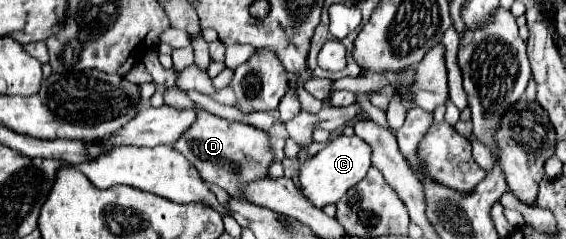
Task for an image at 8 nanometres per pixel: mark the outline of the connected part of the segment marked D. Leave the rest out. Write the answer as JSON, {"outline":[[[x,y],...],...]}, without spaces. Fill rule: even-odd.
{"outline":[[[170,88],[164,96],[164,104],[176,106],[176,110],[196,110],[196,122],[176,140],[172,148],[180,150],[180,154],[184,154],[188,162],[196,166],[196,170],[206,182],[218,184],[230,196],[240,198],[238,184],[258,180],[260,176],[268,172],[270,162],[272,162],[272,152],[270,152],[268,134],[264,130],[258,130],[242,122],[232,122],[232,120],[212,116],[210,112],[194,106],[192,100],[186,98],[186,94],[180,88]]]}

